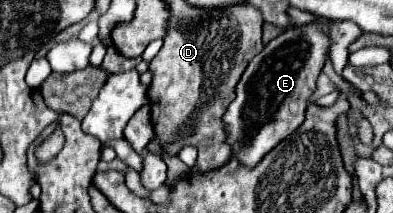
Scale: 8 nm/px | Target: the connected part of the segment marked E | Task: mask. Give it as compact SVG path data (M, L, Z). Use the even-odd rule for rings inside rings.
M329 19L285 29L251 59L241 75L235 87L237 97L227 107L223 123L231 153L243 167L255 167L305 119L307 103L315 93L315 81L331 51L331 37L325 23Z

